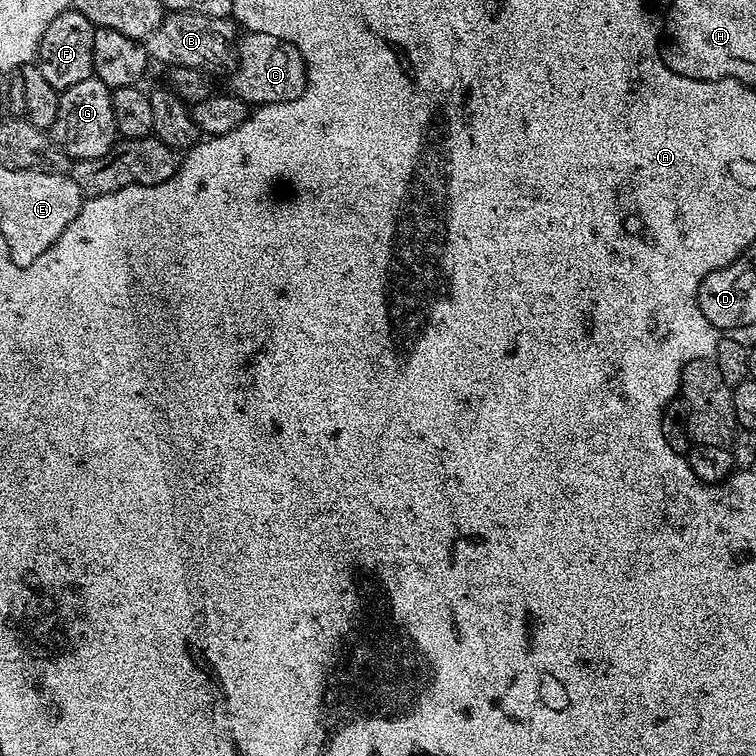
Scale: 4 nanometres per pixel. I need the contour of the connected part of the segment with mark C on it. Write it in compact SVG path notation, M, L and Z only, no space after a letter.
M248 32L239 37L236 62L231 69L231 95L242 98L249 106L277 104L283 100L297 100L308 81L302 54L293 44L274 38L274 34Z

